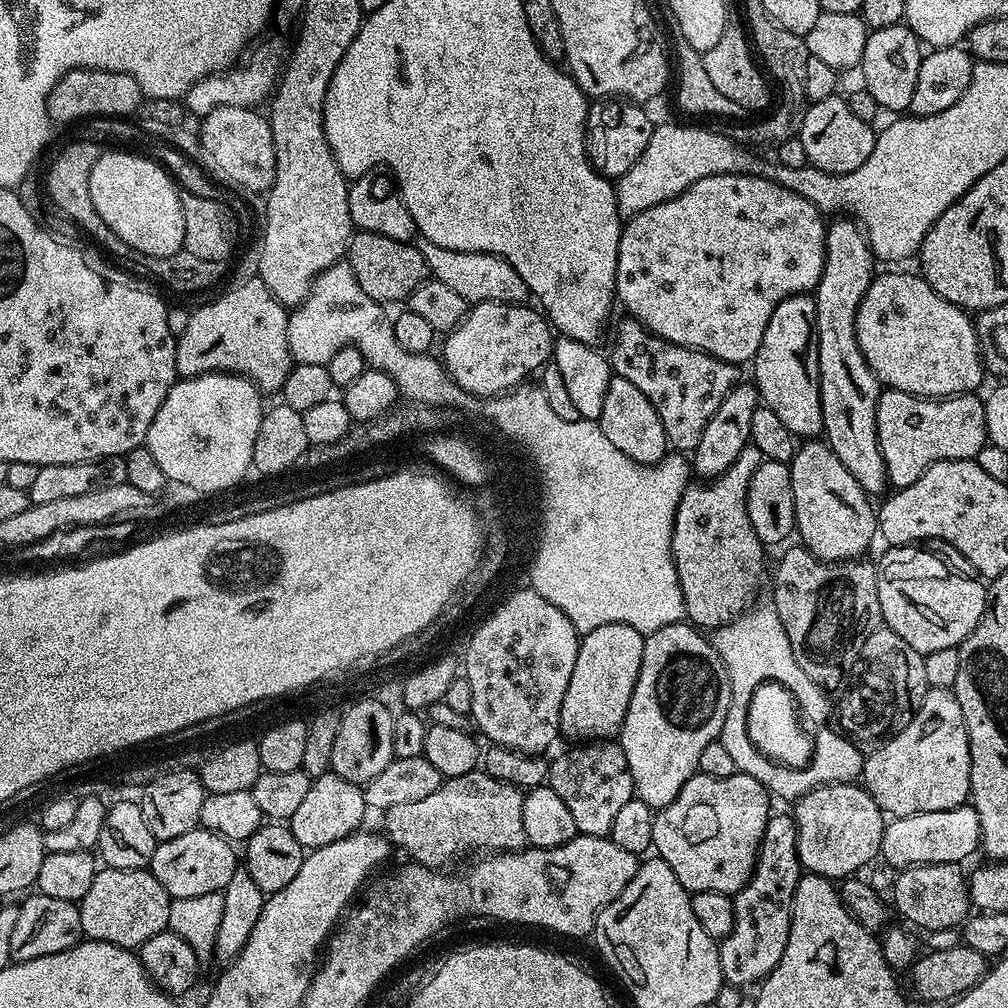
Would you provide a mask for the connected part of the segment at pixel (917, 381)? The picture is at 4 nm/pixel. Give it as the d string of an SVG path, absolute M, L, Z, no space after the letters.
M915 271L912 272L884 272L881 276L879 273L873 279L872 285L866 290L866 294L858 306L858 314L856 315L856 337L858 338L858 346L870 366L870 370L875 374L876 379L880 381L885 389L893 388L894 390L905 392L911 396L943 398L946 396L975 393L977 391L976 387L983 382L984 376L986 377L986 365L982 355L982 341L976 334L976 325L973 317L965 309L959 308L957 304L946 302L946 298L942 298L942 294L934 291L924 280L923 276L917 274Z

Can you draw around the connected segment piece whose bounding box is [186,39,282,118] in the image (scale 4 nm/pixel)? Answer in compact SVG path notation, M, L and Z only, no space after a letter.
M263 40L253 43L232 67L199 80L188 91L186 97L187 111L191 115L193 112L196 118L202 118L210 110L218 110L218 106L256 108L260 106L263 100L265 103L278 83L278 77L282 71L282 56L280 60L280 44L278 41Z

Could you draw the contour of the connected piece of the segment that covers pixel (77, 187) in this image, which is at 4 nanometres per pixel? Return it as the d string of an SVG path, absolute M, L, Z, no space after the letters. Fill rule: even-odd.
M73 139L73 144L68 144L56 156L56 161L48 168L48 192L46 196L51 203L57 204L62 210L66 210L69 221L77 224L88 236L93 236L106 251L120 260L133 259L134 253L106 222L102 222L102 214L94 210L94 202L90 202L90 170L94 170L94 162L98 162L102 148L101 145L91 144L85 140Z

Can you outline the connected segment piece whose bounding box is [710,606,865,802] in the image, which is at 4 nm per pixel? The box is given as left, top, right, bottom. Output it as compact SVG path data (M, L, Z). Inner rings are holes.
M760 607L749 608L743 616L738 616L729 624L715 629L710 636L712 647L722 658L730 682L730 710L726 710L726 722L722 726L719 738L722 746L726 746L727 752L734 758L734 766L738 772L744 772L750 778L754 778L763 788L767 788L773 797L781 796L789 802L799 800L801 796L823 784L846 784L855 781L863 773L865 753L861 752L847 736L830 726L830 700L828 704L827 698L824 697L827 696L825 689L819 688L810 678L810 674L806 674L806 670L798 666L798 658L794 658L794 650L790 650L790 638L786 638L786 630L778 618L775 607ZM768 680L778 682L780 687L788 691L789 698L796 703L796 709L792 712L792 724L786 725L784 732L779 732L776 728L764 728L760 736L764 740L773 740L776 744L785 743L784 748L788 752L804 751L804 756L808 760L802 761L797 768L787 764L776 752L763 752L762 741L752 741L752 732L758 731L760 723L764 720L762 713L752 709L752 703L756 700L754 689Z

